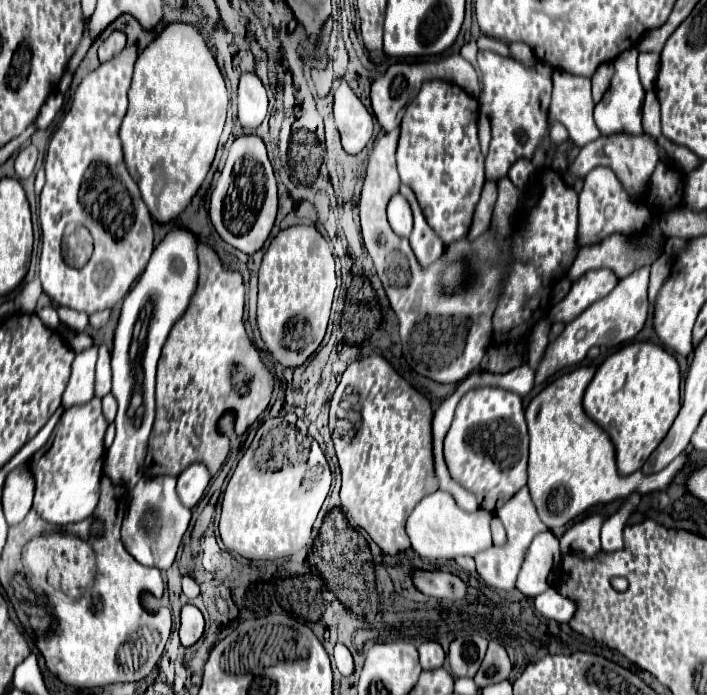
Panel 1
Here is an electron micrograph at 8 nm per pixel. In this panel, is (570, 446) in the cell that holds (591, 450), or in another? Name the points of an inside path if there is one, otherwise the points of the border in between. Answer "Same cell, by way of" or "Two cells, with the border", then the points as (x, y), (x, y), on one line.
Same cell, by way of (591, 466)

